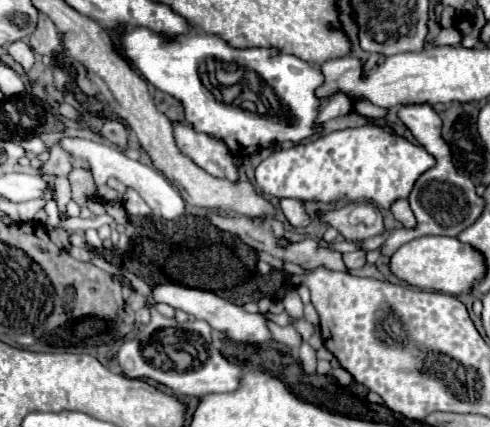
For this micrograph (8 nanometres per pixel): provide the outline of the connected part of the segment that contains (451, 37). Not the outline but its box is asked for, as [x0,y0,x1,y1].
[429,28,462,46]

